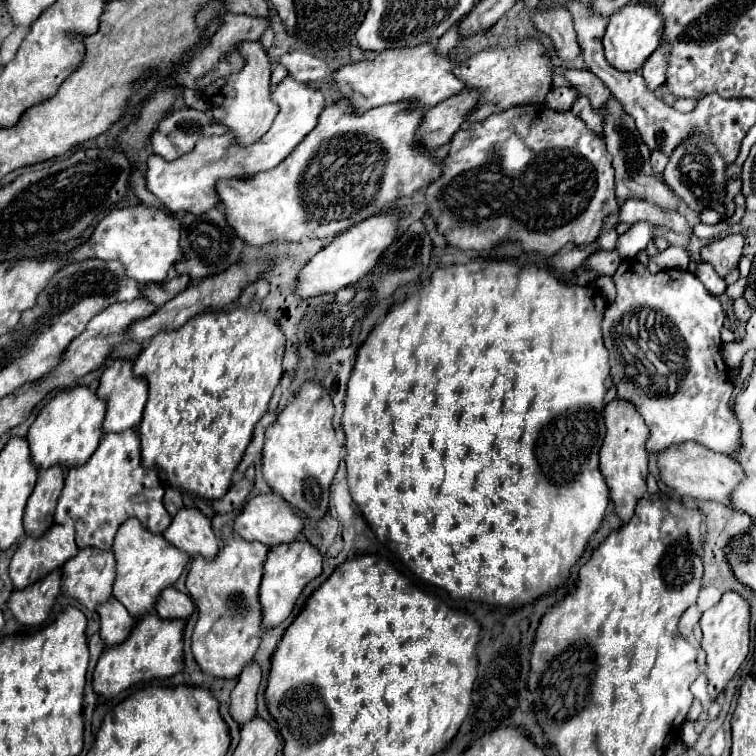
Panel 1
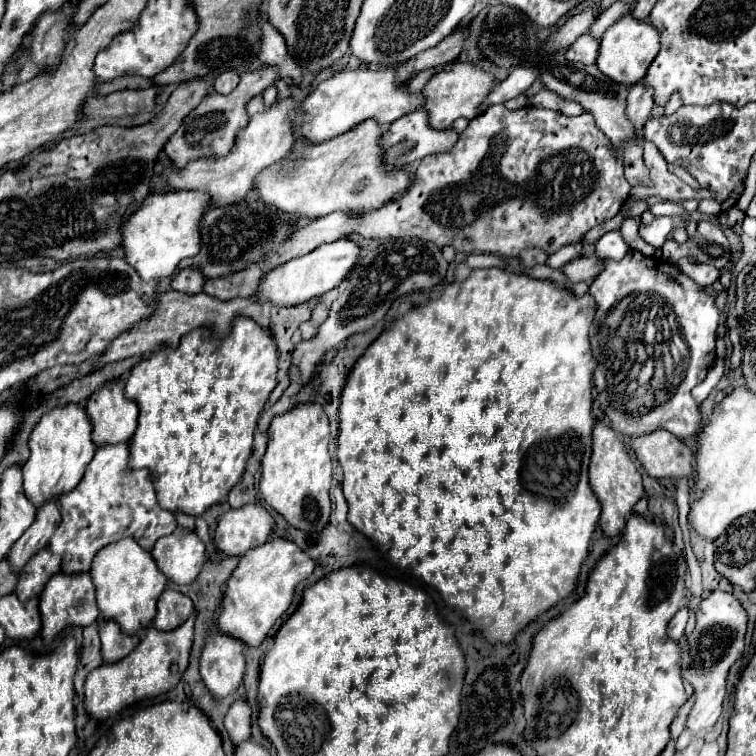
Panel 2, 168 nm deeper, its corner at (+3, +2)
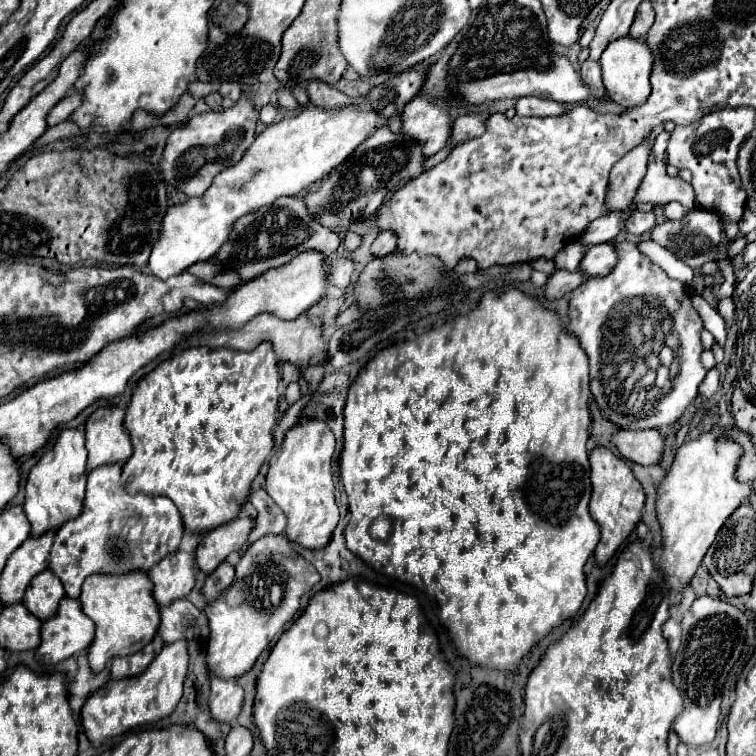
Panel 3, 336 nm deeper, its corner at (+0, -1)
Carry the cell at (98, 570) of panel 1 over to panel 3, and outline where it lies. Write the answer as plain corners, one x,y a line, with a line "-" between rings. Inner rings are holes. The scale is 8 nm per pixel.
64,596
58,612
44,620
41,643
35,651
38,662
58,664
88,648
94,640
94,622
82,612
80,600

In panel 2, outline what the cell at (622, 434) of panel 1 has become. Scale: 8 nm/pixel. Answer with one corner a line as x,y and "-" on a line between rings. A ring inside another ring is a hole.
597,421
591,437
591,463
589,463
589,485
593,493
597,495
601,503
601,531
605,537
615,537
623,531
625,519
631,513
633,505
643,497
643,485
641,485
641,473
637,471
637,465
631,461
629,451
625,451
623,437
613,431
613,427
607,421

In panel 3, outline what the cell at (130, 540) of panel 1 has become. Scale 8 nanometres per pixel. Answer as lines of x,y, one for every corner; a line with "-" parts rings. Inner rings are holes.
132,570
128,574
110,576
110,574
94,574
88,576
82,584
80,602
84,612
96,624
96,636
90,644
90,668
94,672
106,668
114,656
128,656
128,652
136,652
144,648
158,630
158,602
152,594
152,580
144,570

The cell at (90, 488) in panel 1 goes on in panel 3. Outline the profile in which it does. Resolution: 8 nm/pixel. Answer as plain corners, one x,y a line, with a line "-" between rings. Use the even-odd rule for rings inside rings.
122,462
116,464
104,464
94,468
88,474
88,484
86,484
86,498
80,516
68,520
62,528
56,530
56,538
50,550
50,568
60,576
66,596
68,598
78,598
80,596
80,586
86,576
102,572
102,574
126,574
130,570
144,570
148,572
154,564
162,560
168,552
176,552
182,540
184,524
178,508
168,500
166,496
150,496
144,492
138,494
128,494
124,484
122,484

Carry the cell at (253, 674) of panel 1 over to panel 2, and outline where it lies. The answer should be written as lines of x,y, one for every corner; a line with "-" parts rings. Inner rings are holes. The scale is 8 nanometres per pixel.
239,699
231,705
229,713
225,715
225,729
233,747
245,743
251,737
251,707
245,699

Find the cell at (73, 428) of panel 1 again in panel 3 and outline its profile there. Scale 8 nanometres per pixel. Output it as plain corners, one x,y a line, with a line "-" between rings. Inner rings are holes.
62,430
54,440
52,448
32,466
26,480
26,502
24,510
32,524
32,536
40,536
52,528
60,528
66,520
82,512
84,488
86,488
86,460
88,452
84,446
84,430

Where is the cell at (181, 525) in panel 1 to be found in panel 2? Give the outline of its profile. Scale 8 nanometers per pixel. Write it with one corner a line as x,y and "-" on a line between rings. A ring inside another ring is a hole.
177,527
171,535
161,537
151,555
157,563
157,569
177,585
195,581
205,565
205,545
195,531
187,531
183,527

